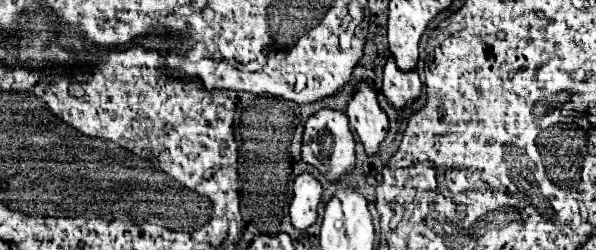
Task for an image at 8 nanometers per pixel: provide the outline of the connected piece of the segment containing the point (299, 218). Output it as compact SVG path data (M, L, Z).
M303 172L295 178L289 216L291 216L291 224L297 230L307 230L317 220L317 206L321 202L321 194L323 188L319 180L313 178L313 174Z

